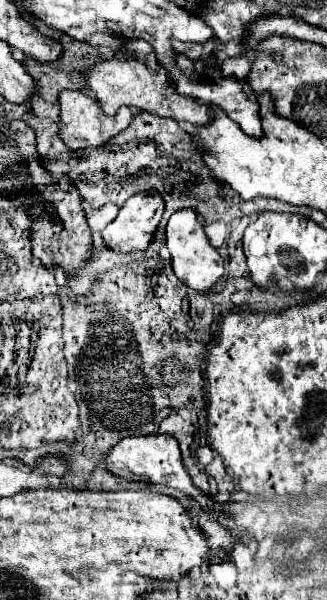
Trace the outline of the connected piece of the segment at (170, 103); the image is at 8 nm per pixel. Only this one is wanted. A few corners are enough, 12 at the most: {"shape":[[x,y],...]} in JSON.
{"shape":[[145,39],[81,71],[103,113],[135,105],[159,117],[209,123],[181,97]]}

